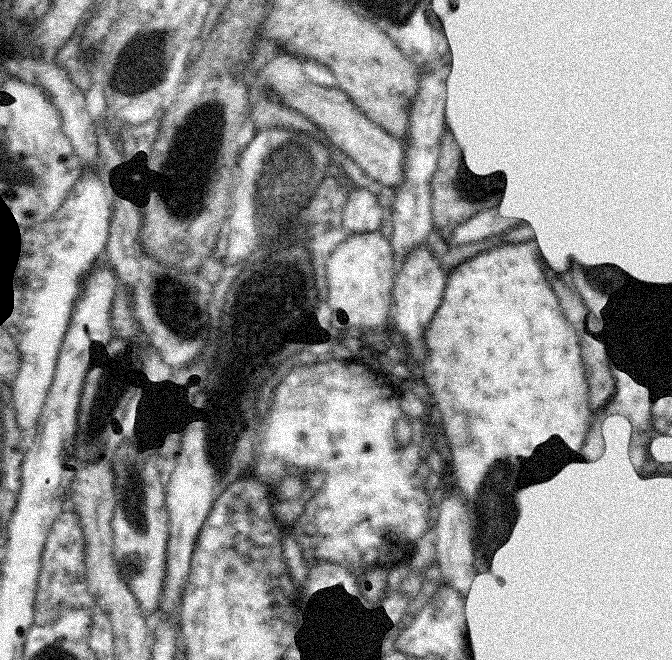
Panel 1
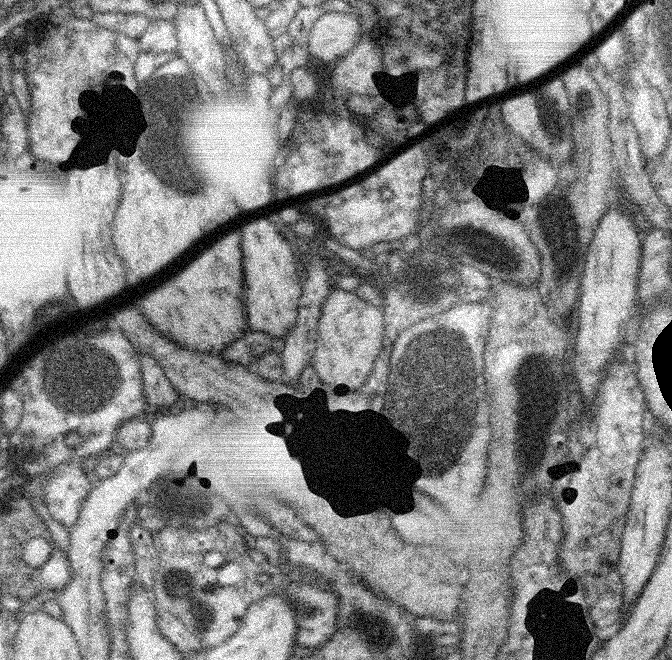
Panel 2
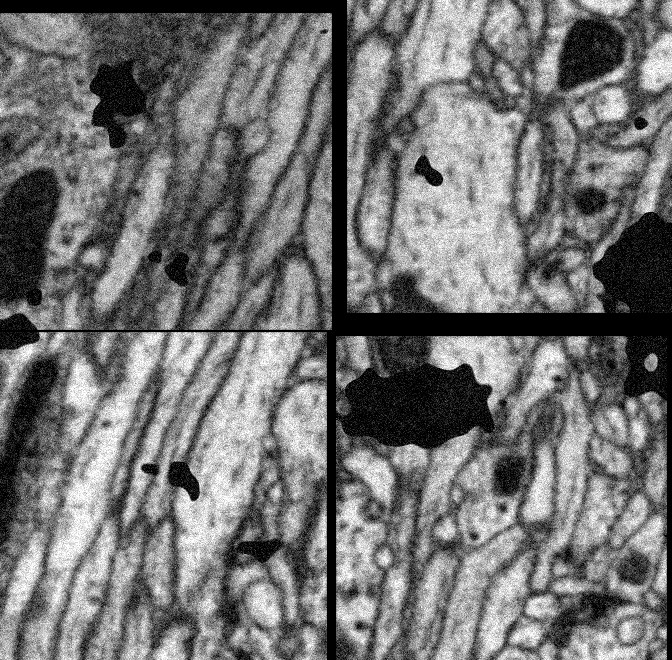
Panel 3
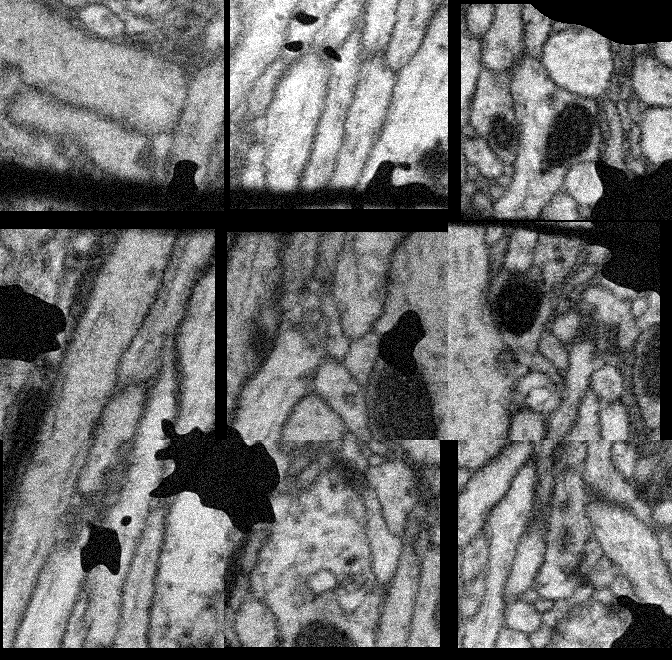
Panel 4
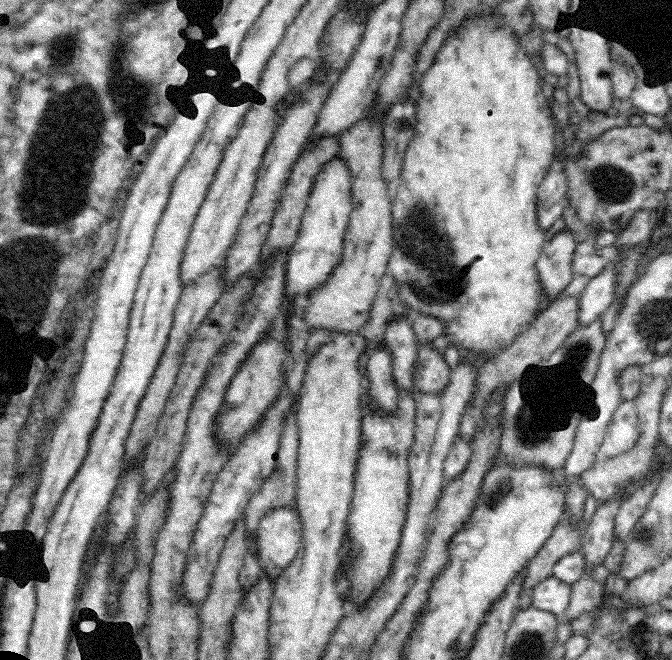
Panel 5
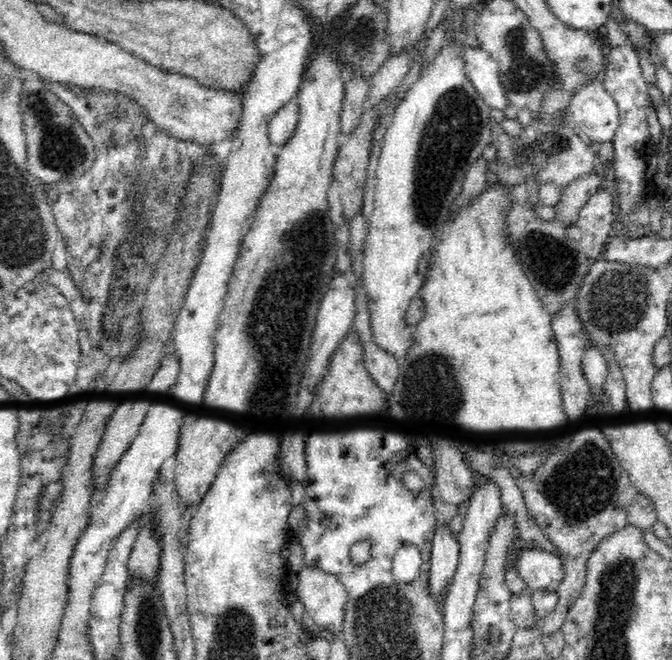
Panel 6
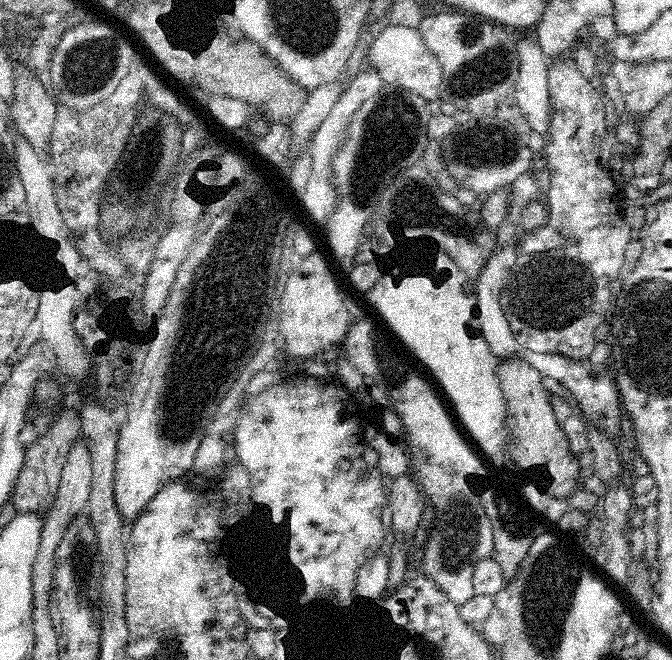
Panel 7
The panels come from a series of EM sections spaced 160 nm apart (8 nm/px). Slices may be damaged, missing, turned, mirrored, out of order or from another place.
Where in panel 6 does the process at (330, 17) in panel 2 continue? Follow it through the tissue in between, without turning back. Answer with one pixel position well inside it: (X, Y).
(322, 595)

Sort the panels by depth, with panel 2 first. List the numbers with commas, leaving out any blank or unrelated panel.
2, 1, 7, 6, 4, 3, 5

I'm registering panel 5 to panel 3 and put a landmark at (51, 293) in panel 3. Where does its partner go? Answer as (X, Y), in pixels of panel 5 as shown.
(89, 209)

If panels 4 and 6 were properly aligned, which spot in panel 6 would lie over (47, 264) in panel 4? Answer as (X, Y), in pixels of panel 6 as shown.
(84, 280)

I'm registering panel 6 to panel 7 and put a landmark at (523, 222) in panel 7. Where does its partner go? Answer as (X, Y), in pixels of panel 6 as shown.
(584, 226)

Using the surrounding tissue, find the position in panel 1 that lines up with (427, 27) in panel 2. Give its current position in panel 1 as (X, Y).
(243, 584)

